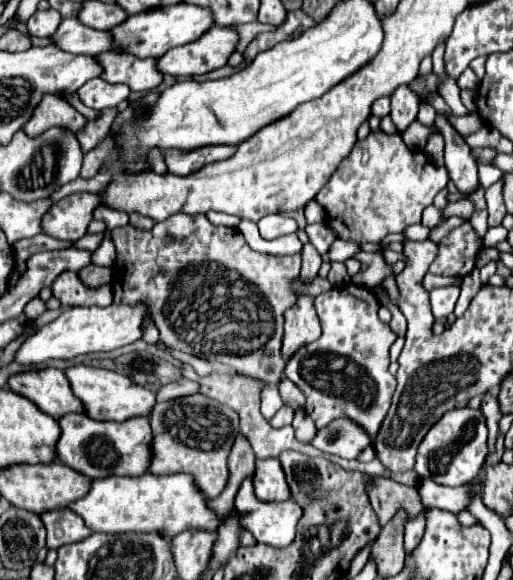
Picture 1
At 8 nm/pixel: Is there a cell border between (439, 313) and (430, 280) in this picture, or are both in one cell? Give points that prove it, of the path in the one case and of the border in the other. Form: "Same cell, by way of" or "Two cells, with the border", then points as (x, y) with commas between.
Two cells, with the border (429, 292), (432, 289), (435, 289), (436, 287), (456, 286), (460, 288)

